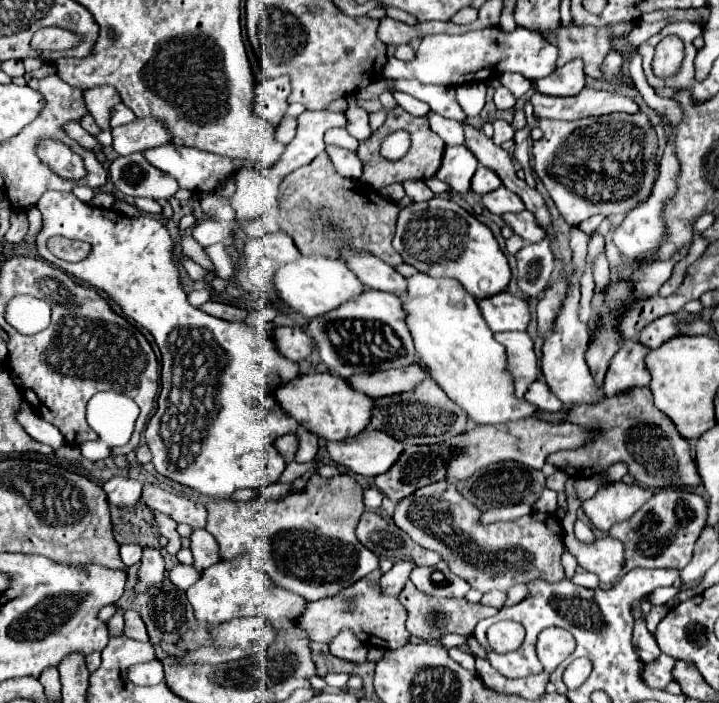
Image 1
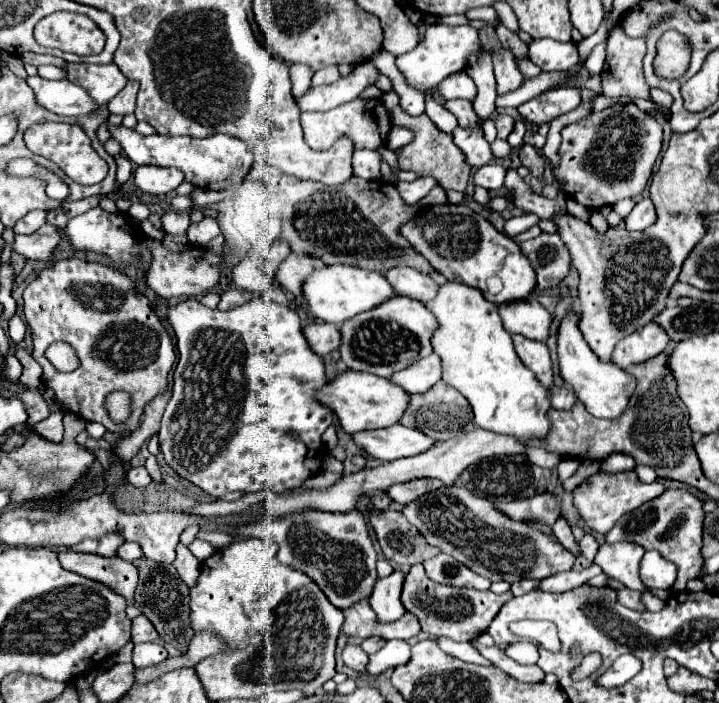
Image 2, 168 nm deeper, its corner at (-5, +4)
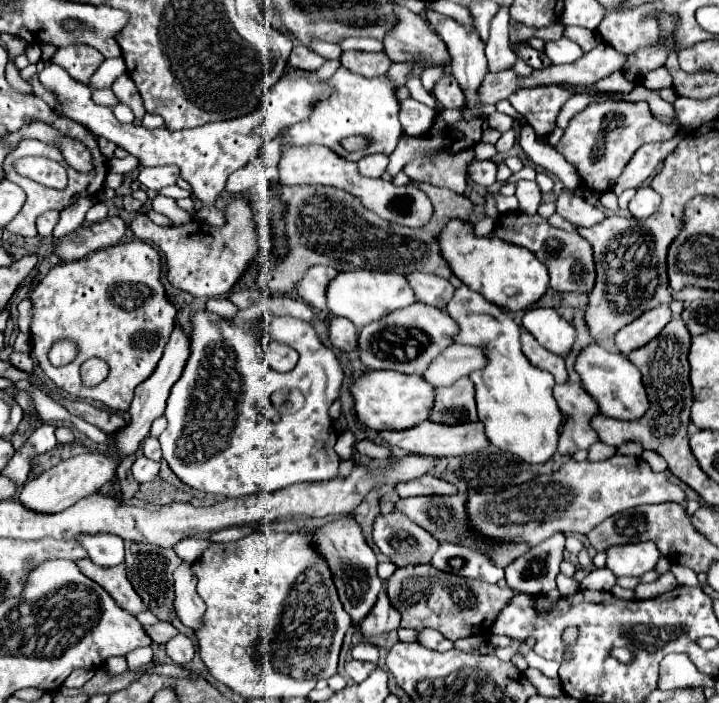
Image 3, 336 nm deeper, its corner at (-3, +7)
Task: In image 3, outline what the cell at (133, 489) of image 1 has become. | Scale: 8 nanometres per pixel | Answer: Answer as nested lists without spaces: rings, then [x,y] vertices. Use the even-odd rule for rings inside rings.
[[[141,455],[141,457],[135,459],[131,471],[133,471],[133,477],[135,477],[139,483],[147,483],[147,481],[153,481],[153,479],[157,477],[157,473],[159,473],[159,463],[155,463],[155,461],[151,461],[151,459],[147,459],[147,457]]]

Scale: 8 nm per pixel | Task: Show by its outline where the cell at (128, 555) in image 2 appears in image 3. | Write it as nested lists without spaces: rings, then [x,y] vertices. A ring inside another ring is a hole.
[[[95,535],[95,537],[77,537],[87,553],[89,559],[101,567],[113,567],[119,565],[125,559],[125,547],[123,539],[117,535]]]

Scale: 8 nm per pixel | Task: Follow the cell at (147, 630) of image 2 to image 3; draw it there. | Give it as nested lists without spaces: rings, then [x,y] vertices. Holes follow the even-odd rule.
[[[155,623],[155,625],[147,625],[145,633],[151,637],[153,643],[167,643],[169,639],[173,639],[177,635],[177,629],[171,623]]]

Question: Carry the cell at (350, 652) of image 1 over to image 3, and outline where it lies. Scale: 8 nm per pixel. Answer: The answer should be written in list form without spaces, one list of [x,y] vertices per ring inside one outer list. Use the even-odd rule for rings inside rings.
[[[351,659],[351,661],[345,663],[345,671],[347,671],[347,675],[355,683],[365,681],[373,669],[375,669],[375,663],[367,663],[367,661],[355,661],[355,659]]]

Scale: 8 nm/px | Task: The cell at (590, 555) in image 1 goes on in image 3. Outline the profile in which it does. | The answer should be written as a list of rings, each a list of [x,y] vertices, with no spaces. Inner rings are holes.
[[[651,541],[613,545],[611,549],[607,549],[607,567],[617,577],[625,577],[625,575],[639,577],[653,569],[659,555],[661,553]]]

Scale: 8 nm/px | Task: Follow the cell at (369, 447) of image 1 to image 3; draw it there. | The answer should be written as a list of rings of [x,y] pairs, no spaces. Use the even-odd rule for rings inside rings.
[[[423,421],[415,427],[403,429],[403,431],[379,431],[379,437],[389,447],[399,447],[409,453],[435,455],[435,457],[455,457],[455,455],[475,453],[475,451],[481,451],[489,445],[489,439],[483,435],[483,425],[479,421],[477,423],[463,423],[463,425],[441,425],[441,423]]]

